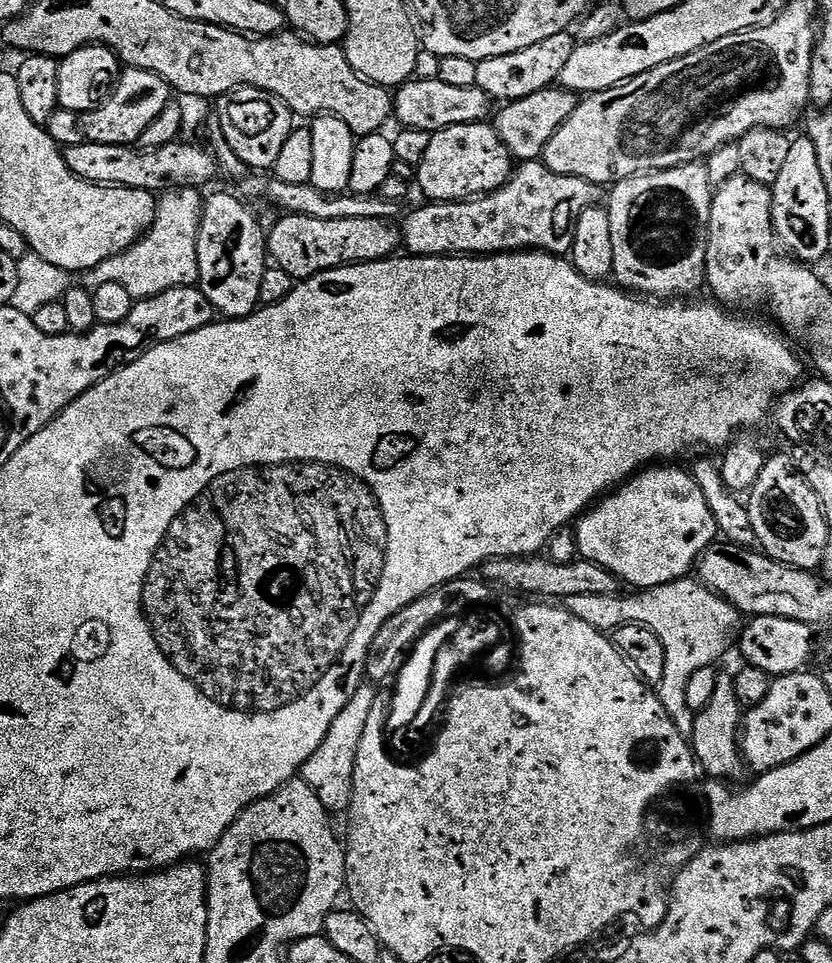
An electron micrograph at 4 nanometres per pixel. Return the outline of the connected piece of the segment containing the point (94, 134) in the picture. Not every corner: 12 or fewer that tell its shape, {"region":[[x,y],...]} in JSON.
{"region":[[125,67],[81,115],[90,144],[135,145],[173,103],[150,70]]}

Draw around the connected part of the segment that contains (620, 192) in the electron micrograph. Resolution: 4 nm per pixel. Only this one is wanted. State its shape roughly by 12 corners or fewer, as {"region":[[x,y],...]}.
{"region":[[703,163],[611,185],[612,276],[672,302],[705,287]]}

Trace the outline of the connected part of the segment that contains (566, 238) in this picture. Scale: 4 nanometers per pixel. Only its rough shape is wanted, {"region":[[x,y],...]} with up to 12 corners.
{"region":[[525,160],[403,217],[410,256],[567,257],[602,188]]}

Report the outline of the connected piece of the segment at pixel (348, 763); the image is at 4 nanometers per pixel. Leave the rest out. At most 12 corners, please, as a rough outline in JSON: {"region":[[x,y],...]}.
{"region":[[371,683],[342,712],[304,763],[302,779],[330,814],[352,804],[354,766]]}

